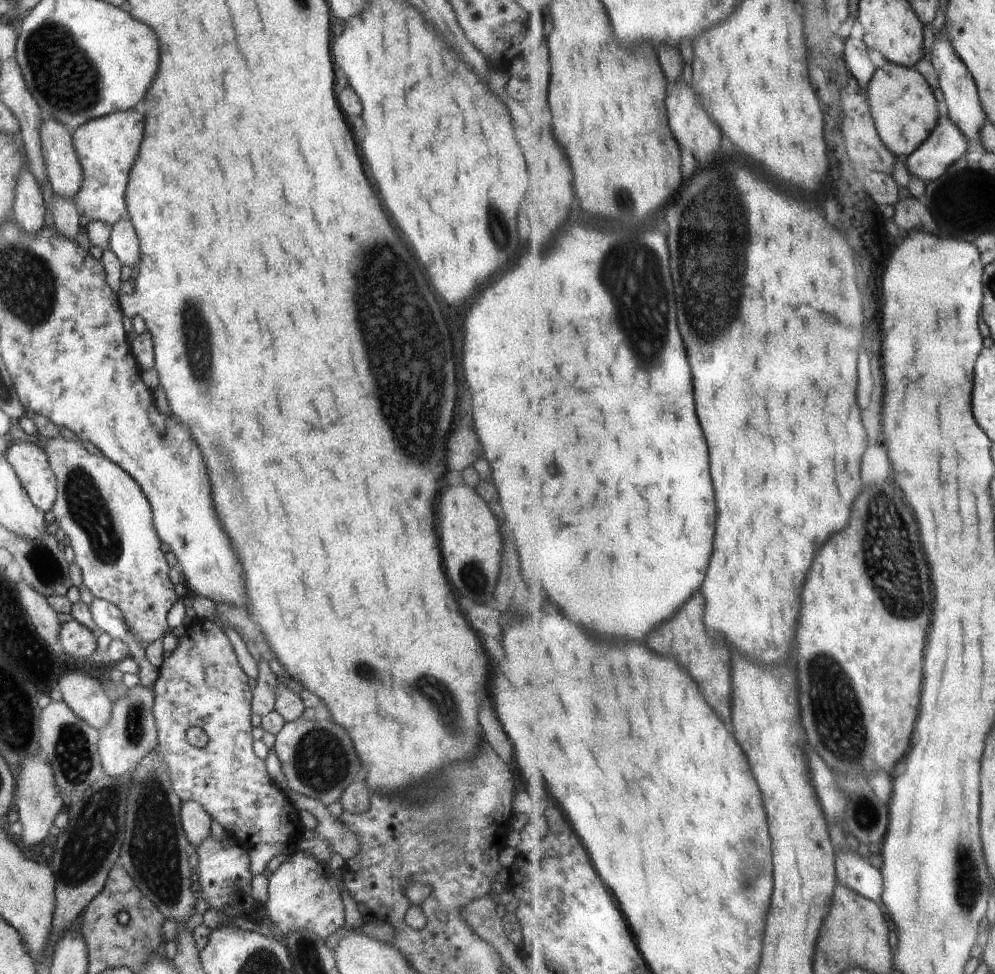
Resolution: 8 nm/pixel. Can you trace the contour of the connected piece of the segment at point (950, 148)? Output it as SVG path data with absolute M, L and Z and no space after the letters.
M951 115L942 116L935 134L914 155L905 159L906 166L911 176L927 185L942 178L968 152L970 146L968 138Z

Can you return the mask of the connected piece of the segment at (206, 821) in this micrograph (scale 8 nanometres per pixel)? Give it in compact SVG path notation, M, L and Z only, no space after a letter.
M196 802L180 804L180 818L186 838L192 846L204 844L211 835L211 816Z

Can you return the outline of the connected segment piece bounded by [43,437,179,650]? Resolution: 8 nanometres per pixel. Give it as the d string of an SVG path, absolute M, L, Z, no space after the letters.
M63 437L44 444L50 468L57 480L57 497L51 508L59 527L64 530L66 543L74 550L76 566L82 572L83 584L98 599L111 602L122 612L124 624L132 638L146 648L171 632L167 614L179 599L169 577L169 567L161 549L162 540L154 528L153 514L146 495L138 483L106 456L90 454L79 441Z

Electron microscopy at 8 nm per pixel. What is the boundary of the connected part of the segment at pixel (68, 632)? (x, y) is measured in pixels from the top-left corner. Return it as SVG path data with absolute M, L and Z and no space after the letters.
M70 620L60 625L58 641L62 643L64 652L74 659L94 658L97 637L86 626L78 624L76 620Z

